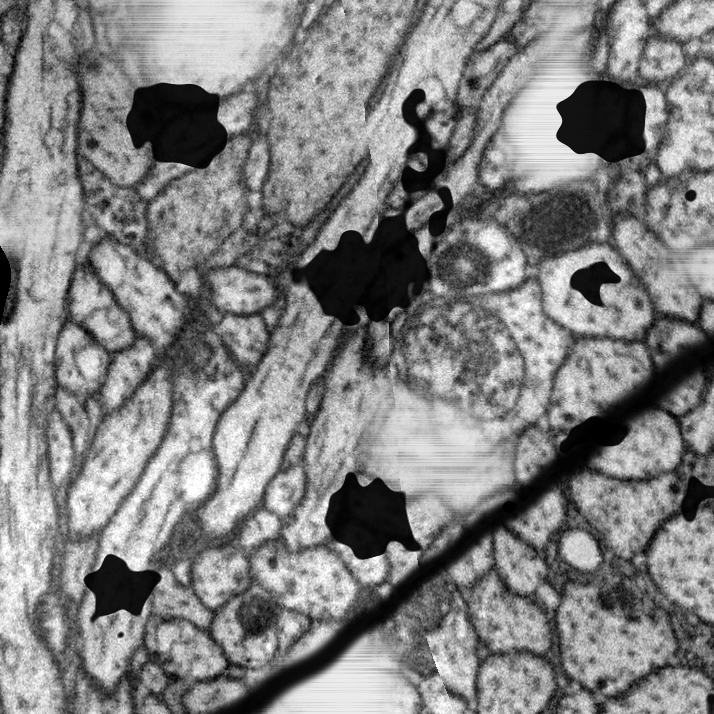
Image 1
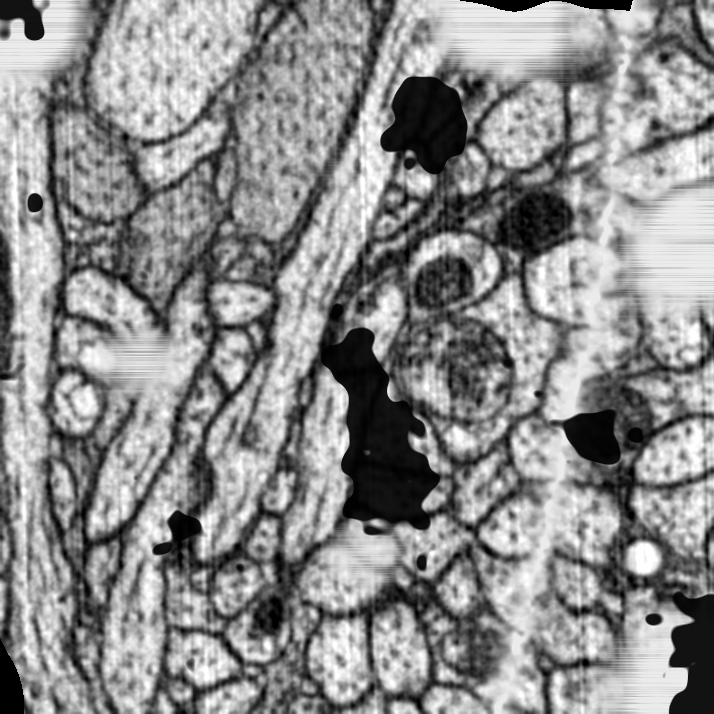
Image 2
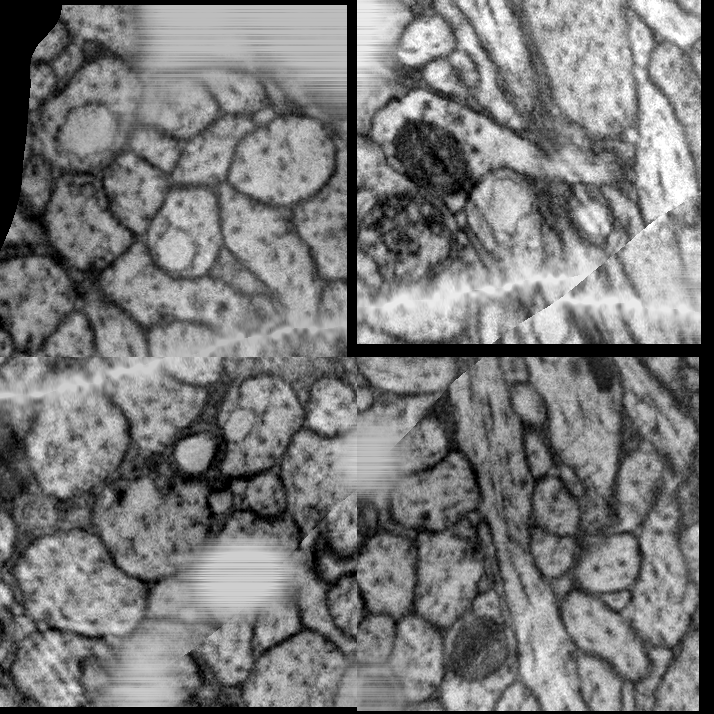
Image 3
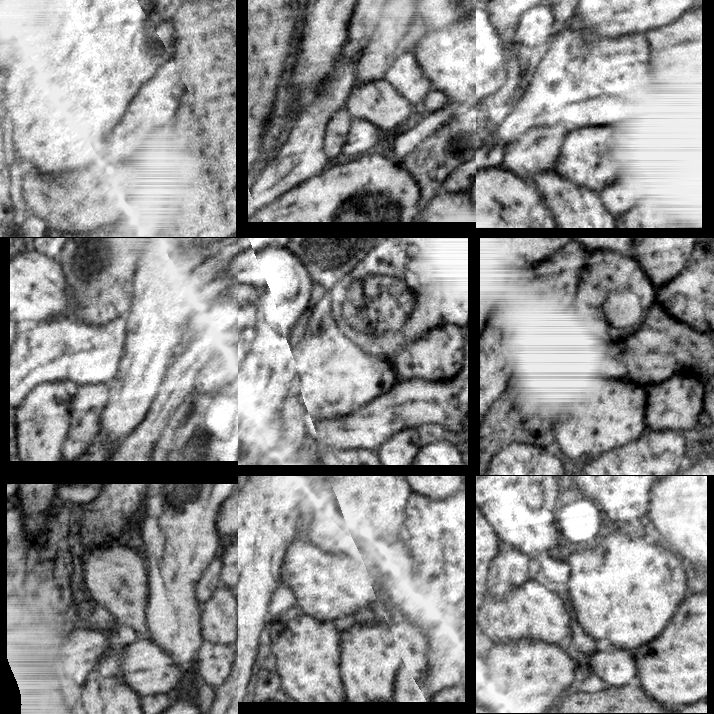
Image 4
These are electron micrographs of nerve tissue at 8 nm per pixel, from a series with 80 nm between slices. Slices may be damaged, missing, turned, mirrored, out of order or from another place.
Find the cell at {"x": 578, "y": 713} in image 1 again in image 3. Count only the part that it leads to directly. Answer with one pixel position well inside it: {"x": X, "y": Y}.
{"x": 165, "y": 599}

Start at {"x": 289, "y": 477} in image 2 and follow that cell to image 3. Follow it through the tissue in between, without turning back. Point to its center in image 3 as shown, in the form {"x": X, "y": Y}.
{"x": 525, "y": 403}

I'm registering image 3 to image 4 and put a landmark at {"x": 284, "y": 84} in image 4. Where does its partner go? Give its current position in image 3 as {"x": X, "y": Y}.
{"x": 512, "y": 19}

